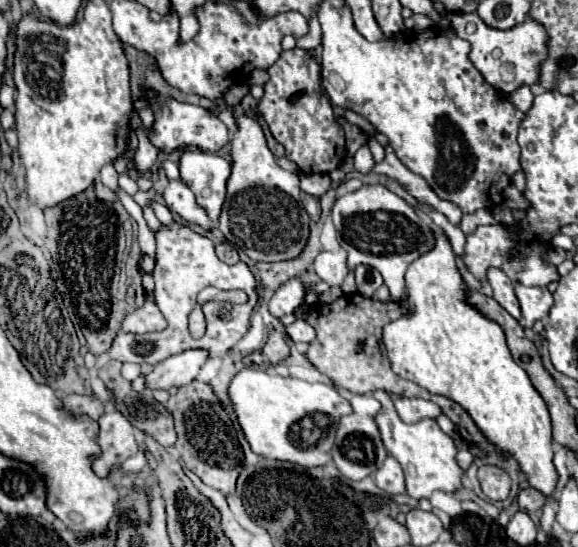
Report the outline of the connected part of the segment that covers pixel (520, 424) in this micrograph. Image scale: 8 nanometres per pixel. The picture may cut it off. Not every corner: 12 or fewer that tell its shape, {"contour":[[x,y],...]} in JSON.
{"contour":[[443,232],[409,264],[393,372],[461,404],[553,494],[551,422]]}

